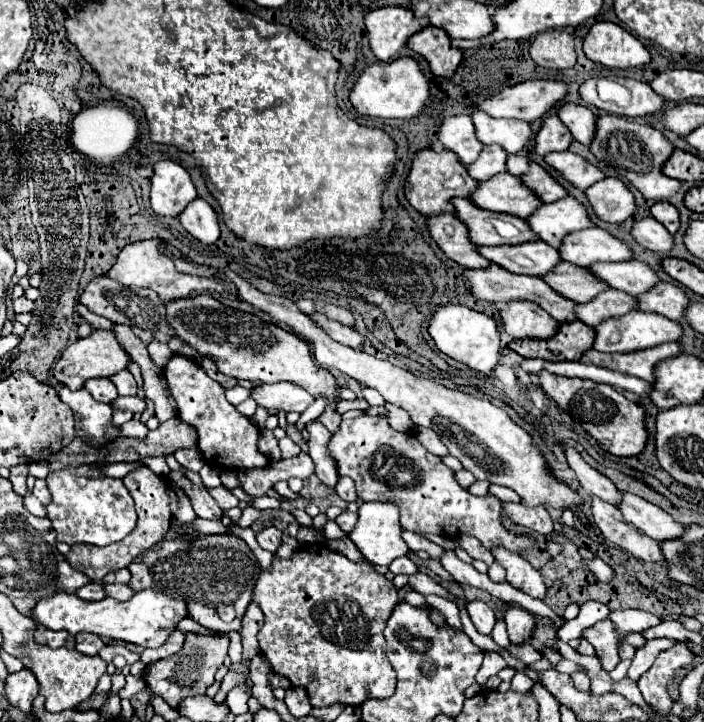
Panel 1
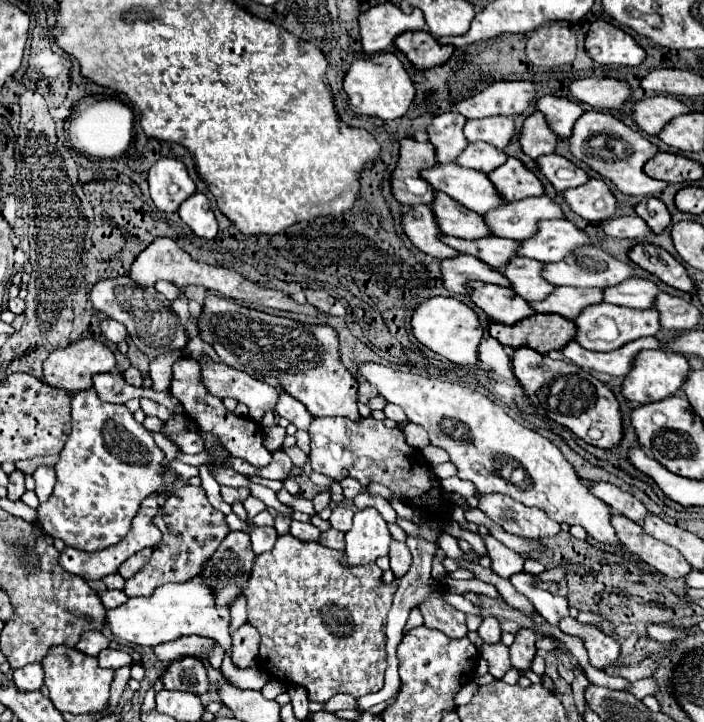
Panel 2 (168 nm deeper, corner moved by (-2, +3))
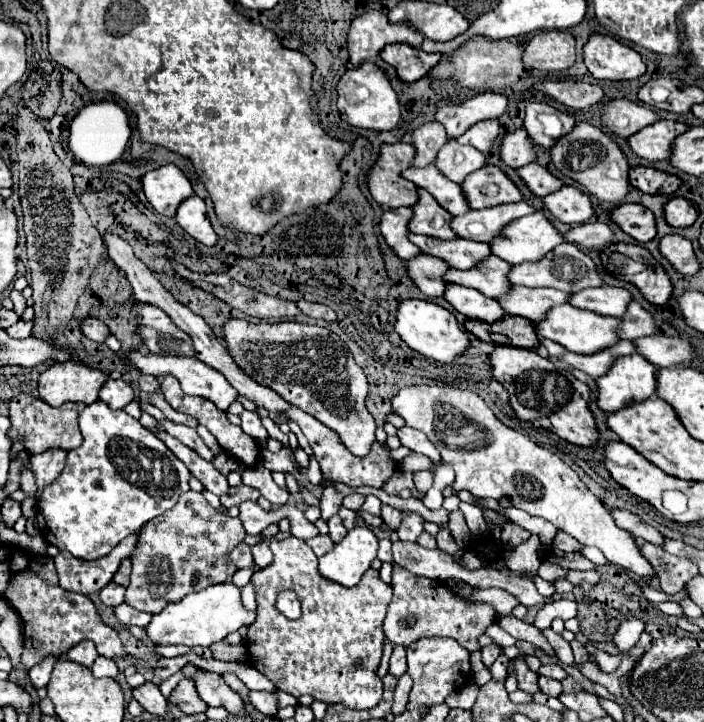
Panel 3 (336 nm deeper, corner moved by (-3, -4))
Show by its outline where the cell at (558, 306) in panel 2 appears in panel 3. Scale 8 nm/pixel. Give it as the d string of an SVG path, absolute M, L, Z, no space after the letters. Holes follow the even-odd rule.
M514 286L512 294L496 298L502 308L512 316L522 316L530 322L542 322L544 314L552 310L552 306L566 304L570 292L562 292L556 288L524 288Z

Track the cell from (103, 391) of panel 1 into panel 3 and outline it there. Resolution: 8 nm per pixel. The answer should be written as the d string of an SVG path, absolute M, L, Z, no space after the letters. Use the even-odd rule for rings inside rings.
M106 380L100 388L100 400L112 410L120 410L134 400L134 390L124 380Z

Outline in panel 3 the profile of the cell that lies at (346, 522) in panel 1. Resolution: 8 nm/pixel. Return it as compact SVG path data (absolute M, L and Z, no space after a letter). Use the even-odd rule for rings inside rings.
M332 516L332 518L328 520L328 526L330 526L330 538L332 538L334 542L344 540L344 536L348 534L348 530L344 528L344 524L342 524L340 516Z

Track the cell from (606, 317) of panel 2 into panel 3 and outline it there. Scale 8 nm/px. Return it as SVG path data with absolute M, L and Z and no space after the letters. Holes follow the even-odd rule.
M570 304L554 306L546 314L546 318L536 324L536 332L542 338L550 338L576 354L594 354L606 350L608 346L614 346L616 342L620 342L618 330L620 330L620 318L604 318L600 314L592 314L590 310L580 310Z

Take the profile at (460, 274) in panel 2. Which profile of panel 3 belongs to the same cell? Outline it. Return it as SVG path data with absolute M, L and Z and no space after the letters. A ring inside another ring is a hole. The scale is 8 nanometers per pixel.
M420 254L414 260L406 262L408 274L414 284L430 298L438 298L444 294L444 274L450 268L442 258L432 258L428 254Z

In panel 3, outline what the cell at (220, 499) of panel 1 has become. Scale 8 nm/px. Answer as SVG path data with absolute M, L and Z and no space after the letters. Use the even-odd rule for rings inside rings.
M240 484L236 488L230 488L228 494L220 496L220 502L222 502L224 508L232 508L232 506L240 506L240 502L244 502L244 500L254 500L256 502L258 496L260 496L260 492L256 488Z

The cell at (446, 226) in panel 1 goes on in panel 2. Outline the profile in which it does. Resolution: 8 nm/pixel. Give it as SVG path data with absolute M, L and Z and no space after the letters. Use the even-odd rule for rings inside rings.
M413 205L405 209L405 213L401 215L401 225L409 241L425 255L435 259L447 259L457 255L457 251L451 251L451 247L439 243L439 227L435 227L435 215L431 215L429 205Z

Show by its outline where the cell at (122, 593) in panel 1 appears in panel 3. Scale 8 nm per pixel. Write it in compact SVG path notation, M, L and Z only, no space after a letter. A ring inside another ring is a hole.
M188 490L180 494L172 510L160 518L152 518L140 532L138 548L132 554L132 580L126 588L126 602L136 610L156 614L168 602L182 600L186 594L204 590L210 584L226 582L228 576L236 572L236 566L226 554L238 546L244 536L246 532L240 518L216 512L200 492ZM152 562L160 562L160 582L156 582L158 570L152 570Z

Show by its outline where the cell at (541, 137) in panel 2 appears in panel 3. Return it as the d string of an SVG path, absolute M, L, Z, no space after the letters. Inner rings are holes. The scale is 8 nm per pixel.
M524 128L514 130L504 136L502 148L500 148L500 158L512 166L520 168L530 162L536 162L536 144L532 144L532 138L528 138L528 132Z

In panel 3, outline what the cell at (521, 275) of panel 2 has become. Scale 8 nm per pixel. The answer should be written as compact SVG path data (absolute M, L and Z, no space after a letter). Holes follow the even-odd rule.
M488 256L484 262L480 262L472 270L448 270L444 276L446 282L462 284L468 288L480 290L488 298L500 298L512 290L512 282L508 282L508 270L512 266L504 262L502 258Z

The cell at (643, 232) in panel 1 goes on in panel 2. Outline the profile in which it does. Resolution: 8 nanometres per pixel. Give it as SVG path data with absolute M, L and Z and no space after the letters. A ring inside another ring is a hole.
M637 215L631 217L613 217L609 221L605 221L605 225L601 225L601 231L609 237L617 237L617 239L635 239L635 241L643 241L649 231L649 227L643 223L643 219L639 219Z

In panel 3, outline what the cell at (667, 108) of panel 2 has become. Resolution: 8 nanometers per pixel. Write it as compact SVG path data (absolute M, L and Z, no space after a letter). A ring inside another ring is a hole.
M612 100L610 104L604 106L602 120L614 134L630 138L630 134L636 134L648 124L658 122L660 116L648 106L630 100Z

